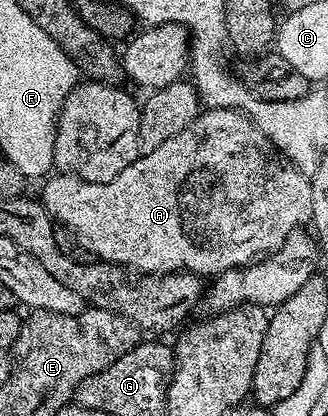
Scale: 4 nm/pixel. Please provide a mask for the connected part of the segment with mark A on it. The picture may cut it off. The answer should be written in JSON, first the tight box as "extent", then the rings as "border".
{"extent":[40,107,312,277],"border":[[[211,107],[203,110],[188,126],[180,129],[180,133],[176,133],[176,137],[168,137],[168,141],[164,141],[164,145],[139,154],[138,160],[132,165],[128,165],[128,169],[124,169],[124,173],[120,173],[107,183],[89,183],[75,175],[61,173],[51,174],[43,183],[46,184],[42,187],[40,202],[45,207],[46,214],[74,234],[79,248],[91,247],[98,254],[95,256],[101,262],[116,263],[123,269],[130,269],[130,266],[134,266],[138,273],[146,277],[168,275],[175,271],[189,271],[191,275],[213,277],[225,271],[245,269],[267,253],[278,250],[285,239],[294,231],[305,228],[312,217],[312,189],[309,178],[282,158],[282,154],[270,144],[268,137],[264,137],[264,133],[260,133],[260,129],[256,129],[256,125],[247,115],[232,109]]]}

